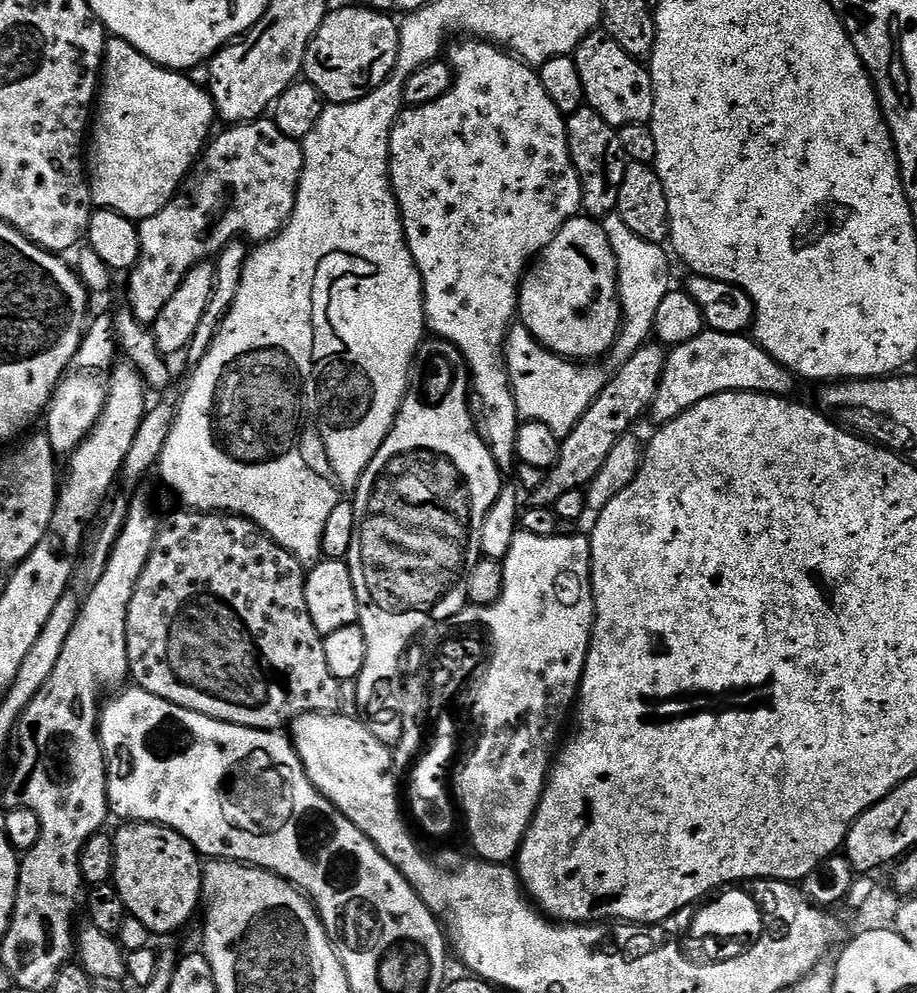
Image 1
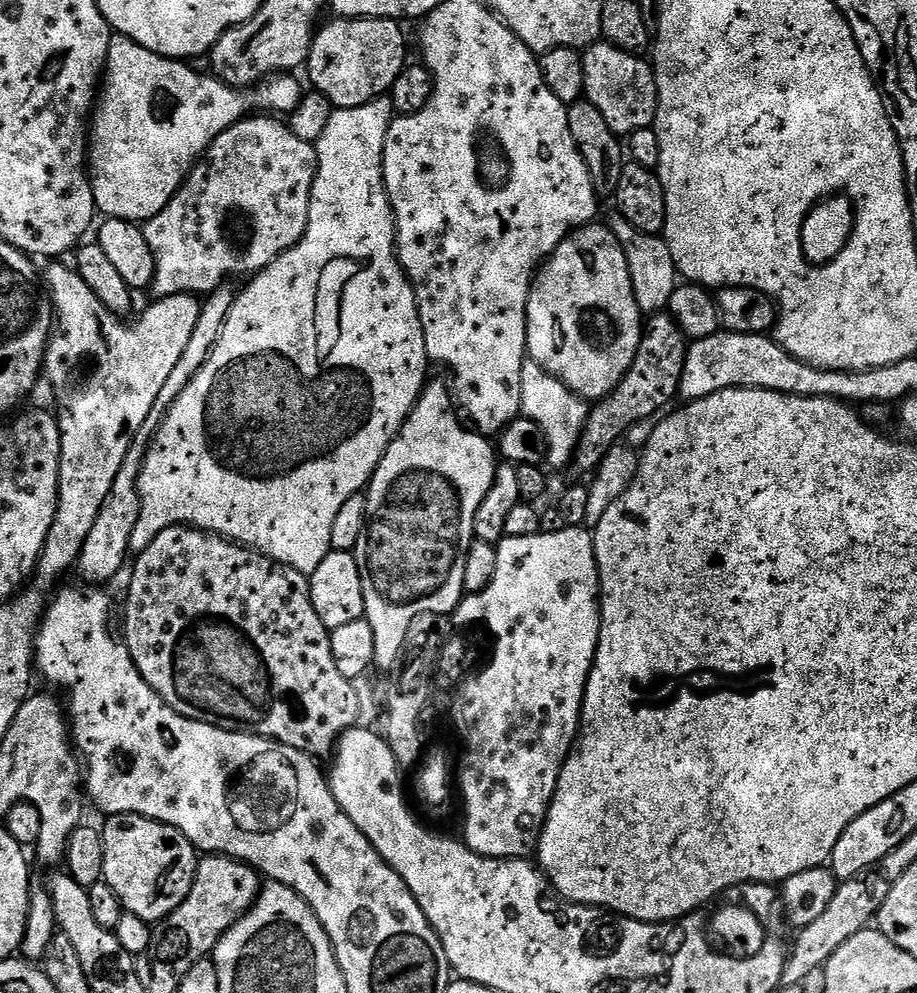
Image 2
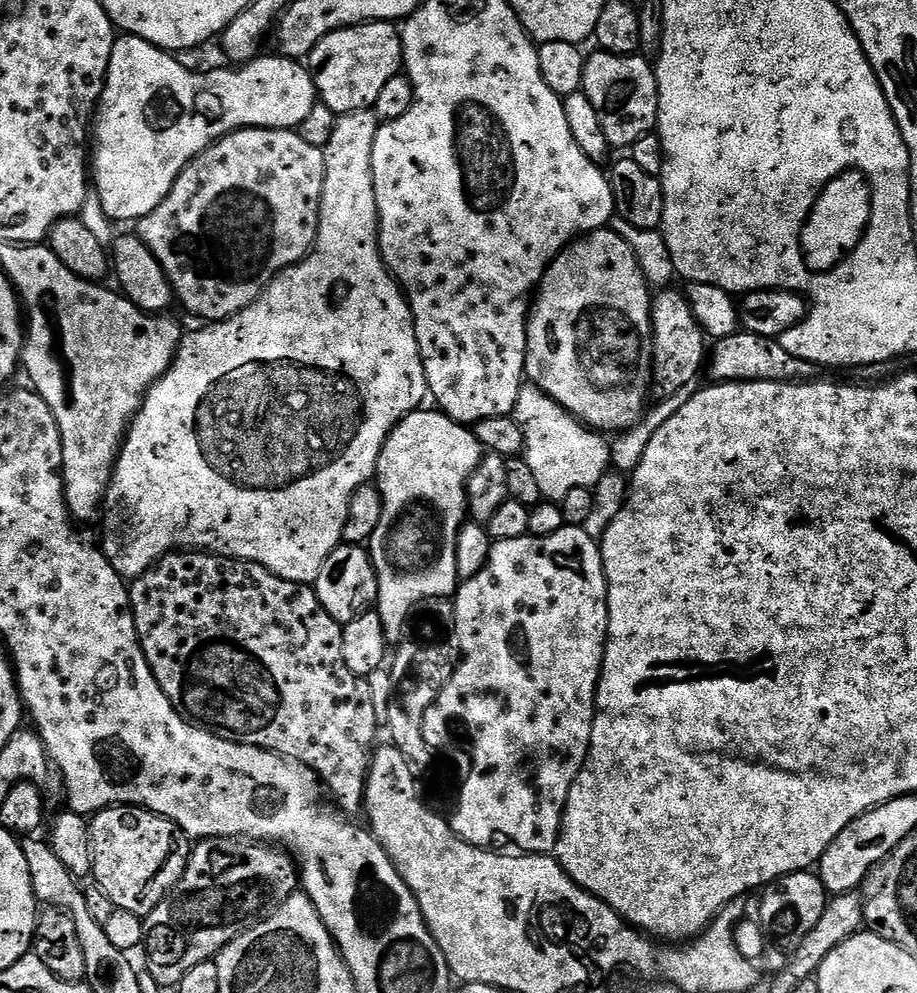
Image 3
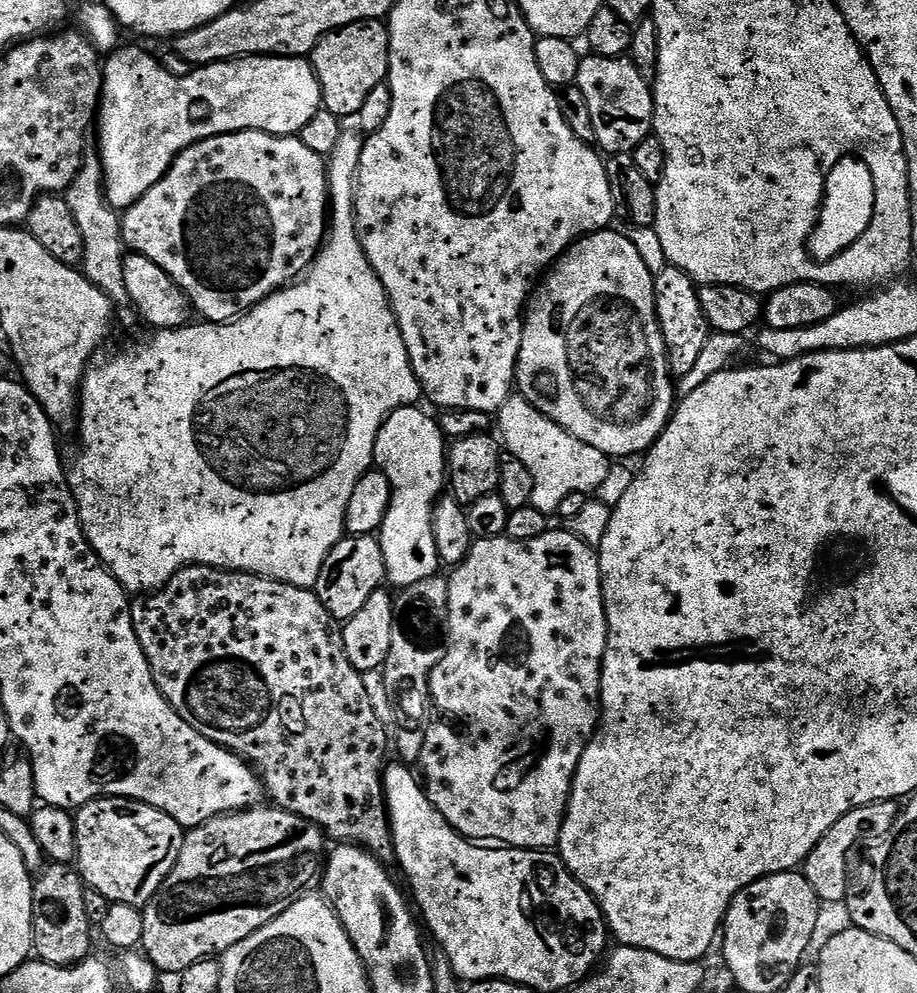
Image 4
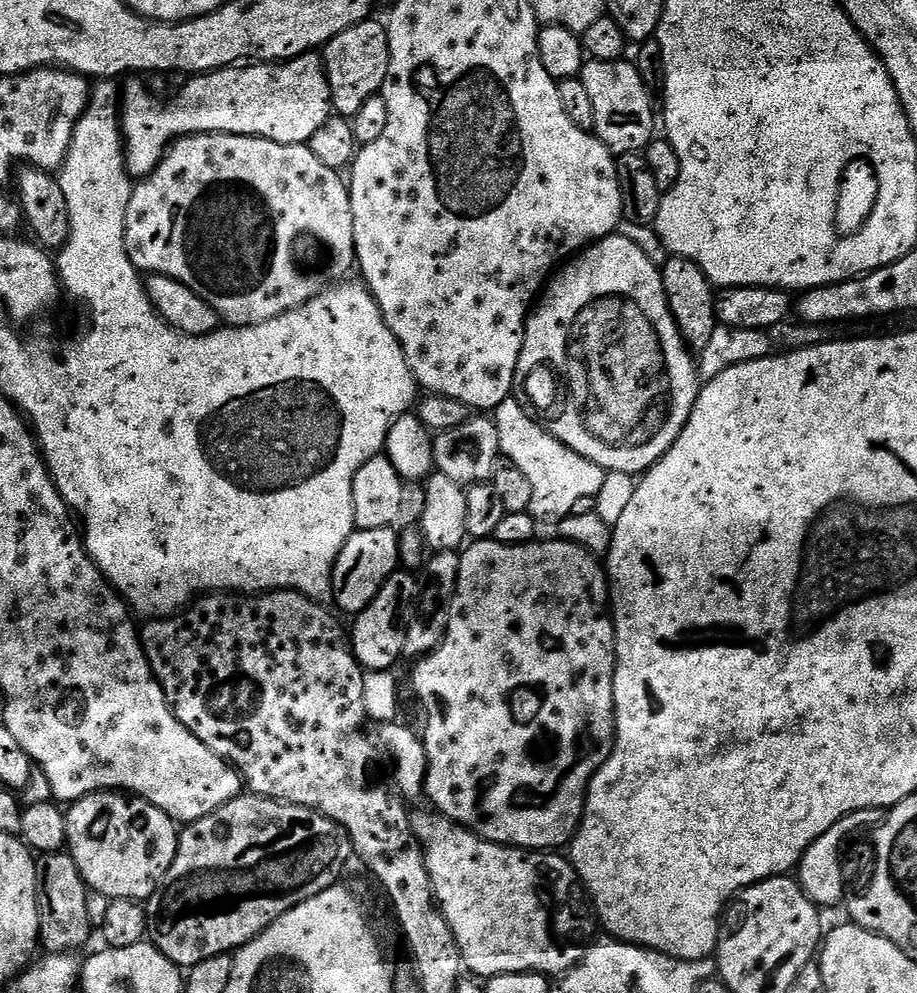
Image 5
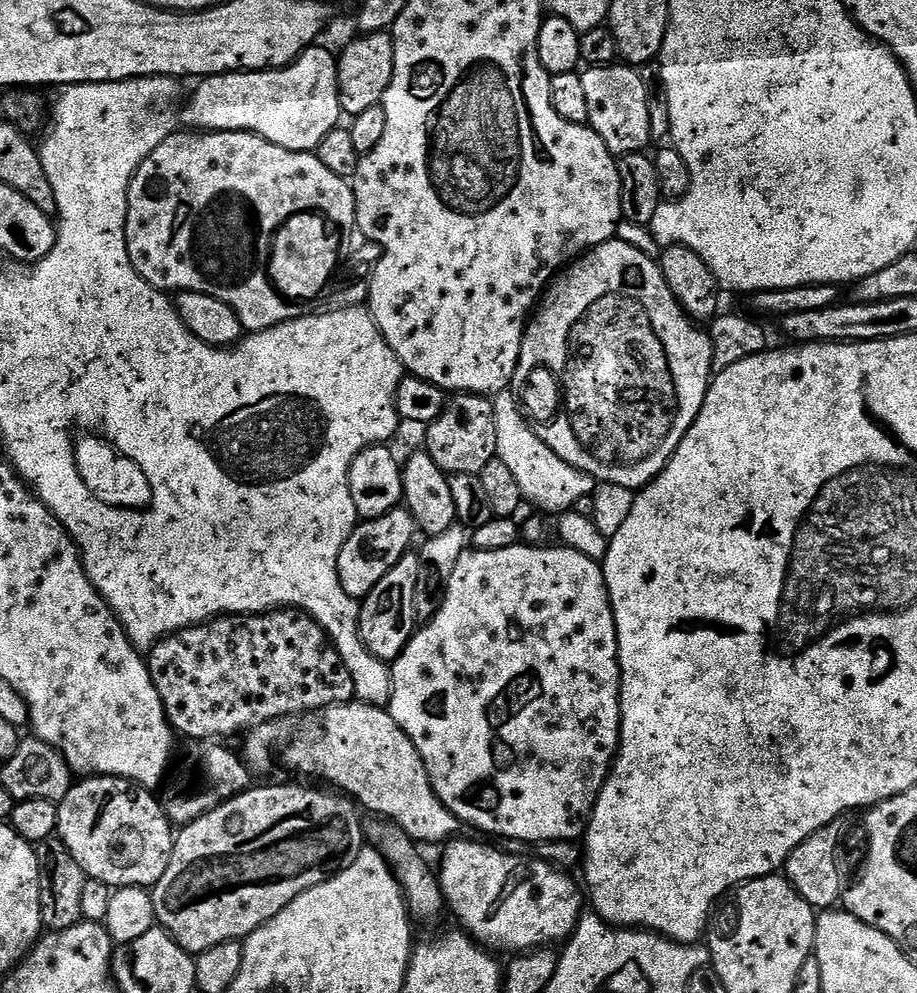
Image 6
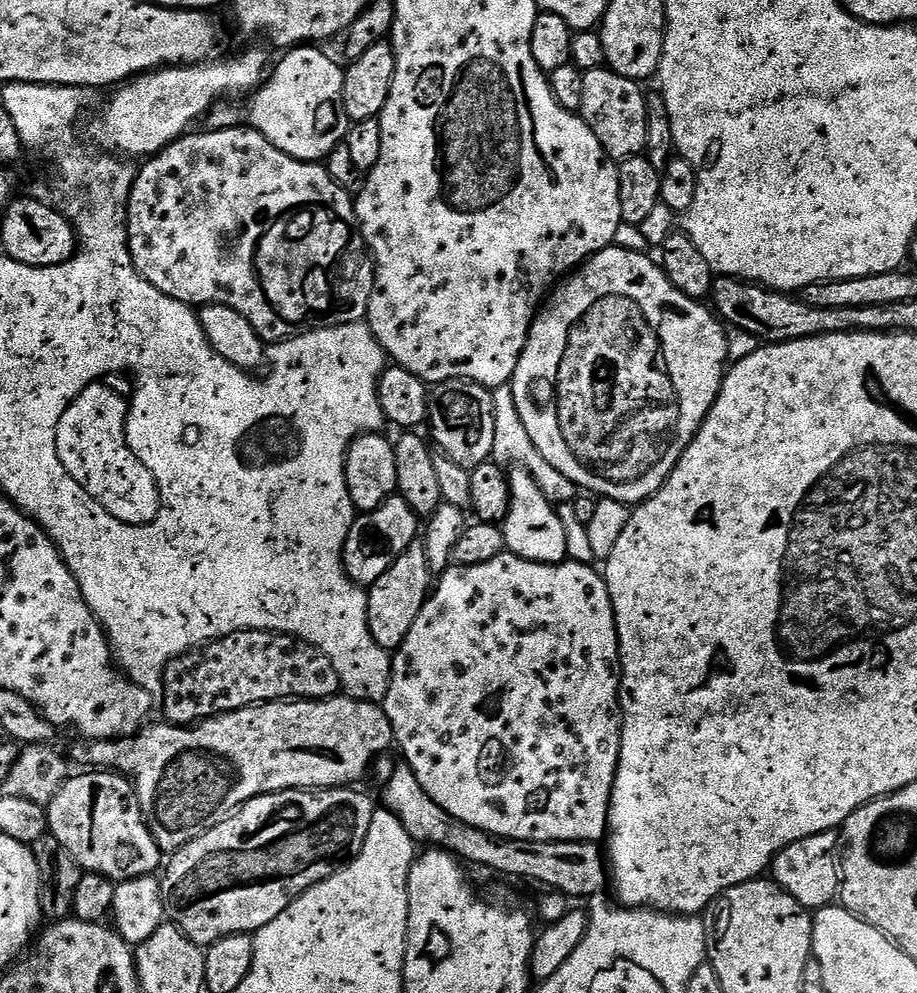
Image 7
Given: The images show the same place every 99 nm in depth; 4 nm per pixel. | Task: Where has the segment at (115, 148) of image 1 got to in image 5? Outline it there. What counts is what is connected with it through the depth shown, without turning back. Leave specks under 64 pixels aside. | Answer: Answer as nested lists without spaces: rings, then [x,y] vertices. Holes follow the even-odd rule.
[[[309,54],[306,56],[297,56],[294,60],[286,60],[283,62],[252,62],[247,66],[233,66],[230,68],[221,68],[219,72],[206,72],[197,75],[169,104],[156,104],[152,108],[152,96],[140,84],[132,84],[128,89],[122,92],[122,135],[124,138],[124,164],[128,168],[129,176],[133,178],[143,178],[149,176],[164,158],[166,149],[173,142],[182,136],[194,136],[205,132],[224,132],[230,138],[243,138],[245,136],[257,136],[263,140],[270,142],[278,142],[279,144],[307,144],[308,140],[318,131],[318,126],[322,126],[322,122],[326,122],[328,117],[333,115],[332,95],[330,94],[330,86],[328,85],[328,75],[324,72],[324,61],[319,55]]]

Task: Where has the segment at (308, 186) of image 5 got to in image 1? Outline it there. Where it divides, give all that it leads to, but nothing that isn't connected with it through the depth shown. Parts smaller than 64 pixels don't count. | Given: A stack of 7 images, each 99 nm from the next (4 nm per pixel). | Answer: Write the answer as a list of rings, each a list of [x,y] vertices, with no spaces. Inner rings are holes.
[[[268,118],[251,120],[249,124],[228,126],[223,130],[225,132],[217,140],[215,137],[205,147],[171,202],[158,210],[158,214],[139,221],[140,257],[126,276],[126,304],[143,324],[155,325],[158,314],[162,314],[162,306],[170,302],[174,290],[178,290],[178,286],[194,265],[211,261],[237,237],[256,240],[252,242],[271,240],[288,225],[292,216],[296,205],[296,188],[300,184],[300,175],[304,169],[304,149],[301,141],[286,138],[286,134],[282,134],[276,123]]]

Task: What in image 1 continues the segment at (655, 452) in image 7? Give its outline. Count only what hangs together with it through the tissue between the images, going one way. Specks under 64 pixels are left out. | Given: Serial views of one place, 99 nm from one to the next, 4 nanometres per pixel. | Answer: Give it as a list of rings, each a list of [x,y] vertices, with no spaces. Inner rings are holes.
[[[577,214],[554,234],[543,252],[531,261],[520,282],[518,320],[530,330],[530,334],[542,347],[573,362],[596,362],[599,356],[608,356],[616,336],[620,333],[622,317],[620,298],[616,295],[618,269],[616,256],[604,233],[603,223]]]

